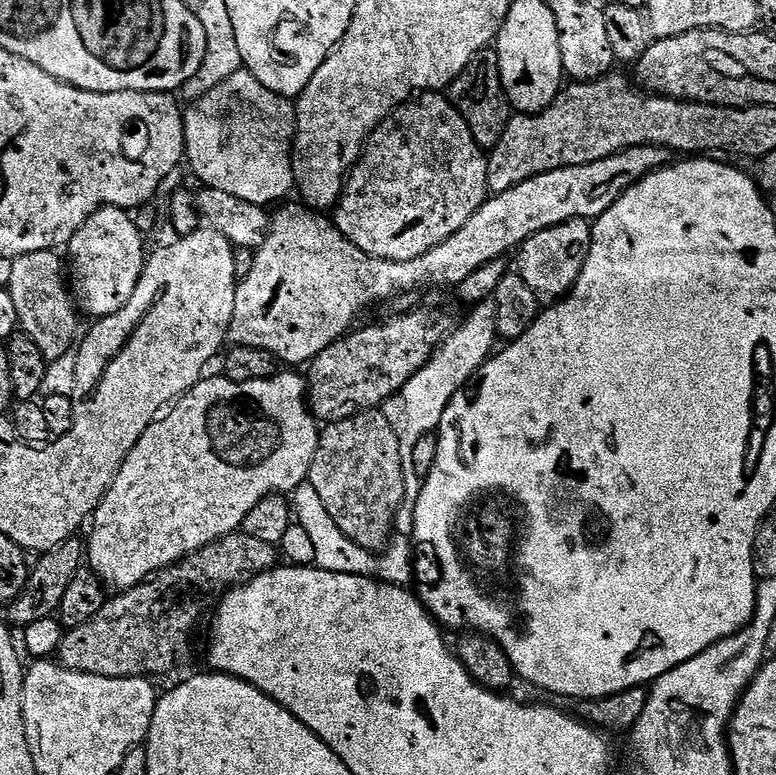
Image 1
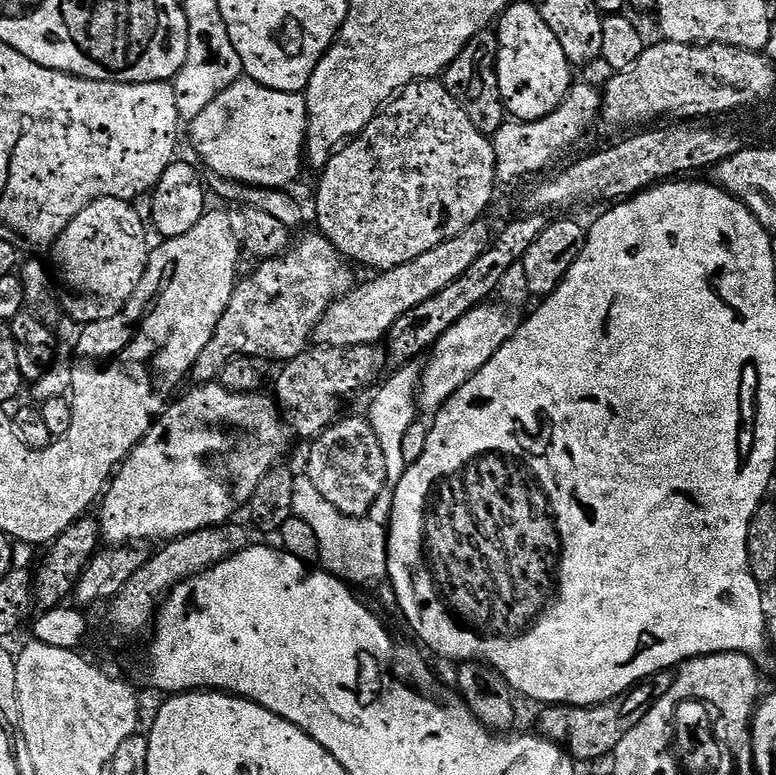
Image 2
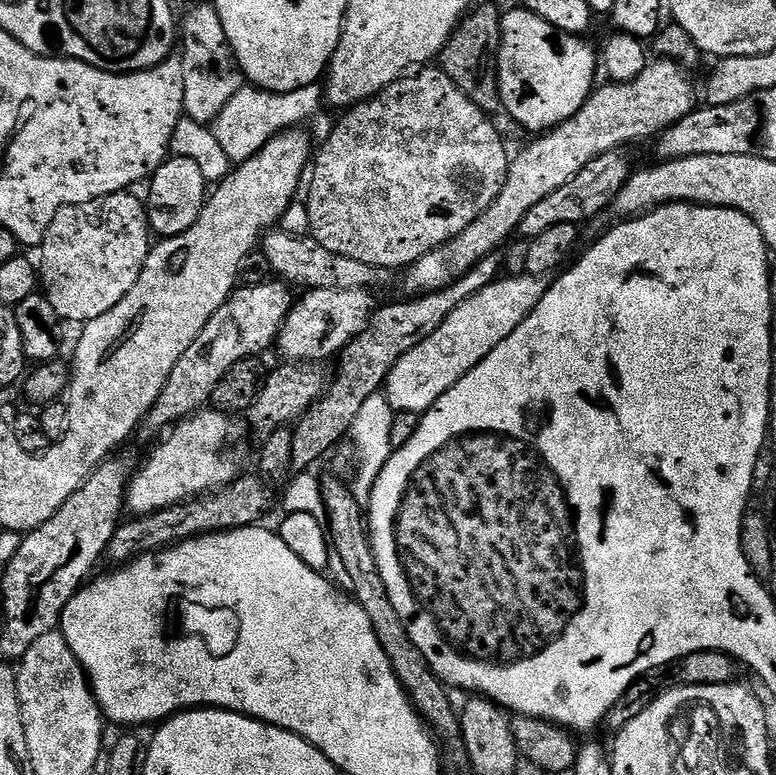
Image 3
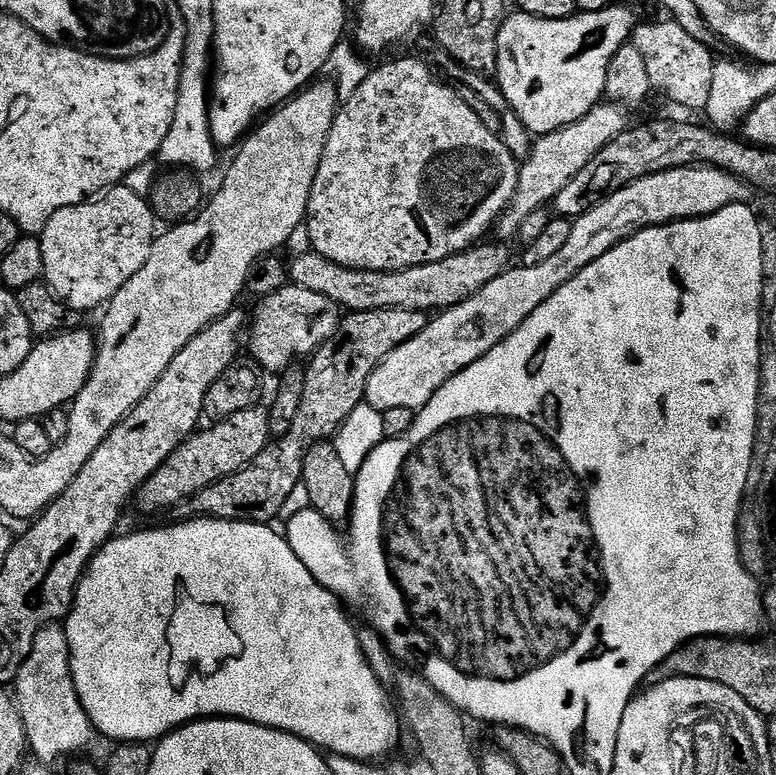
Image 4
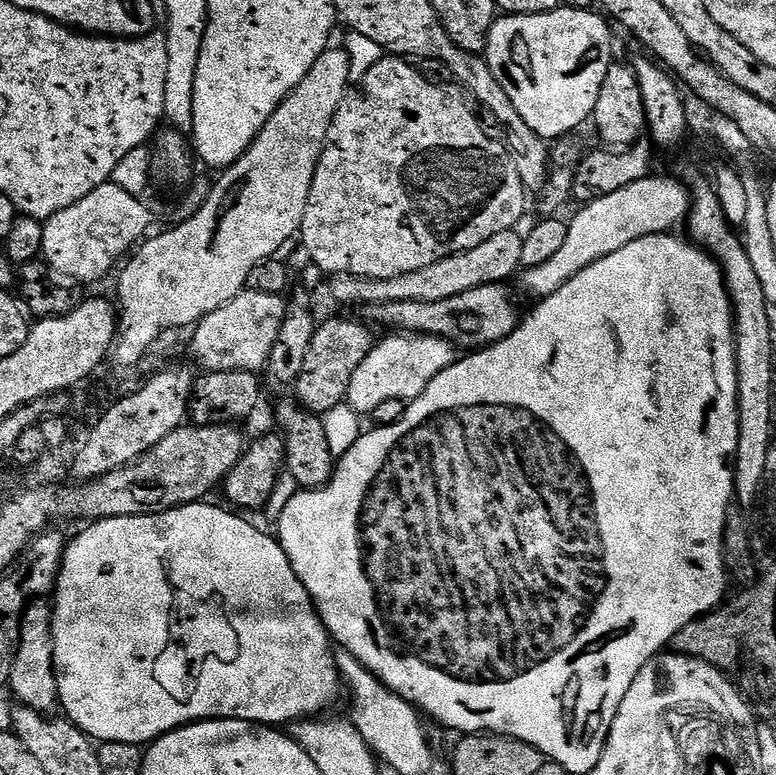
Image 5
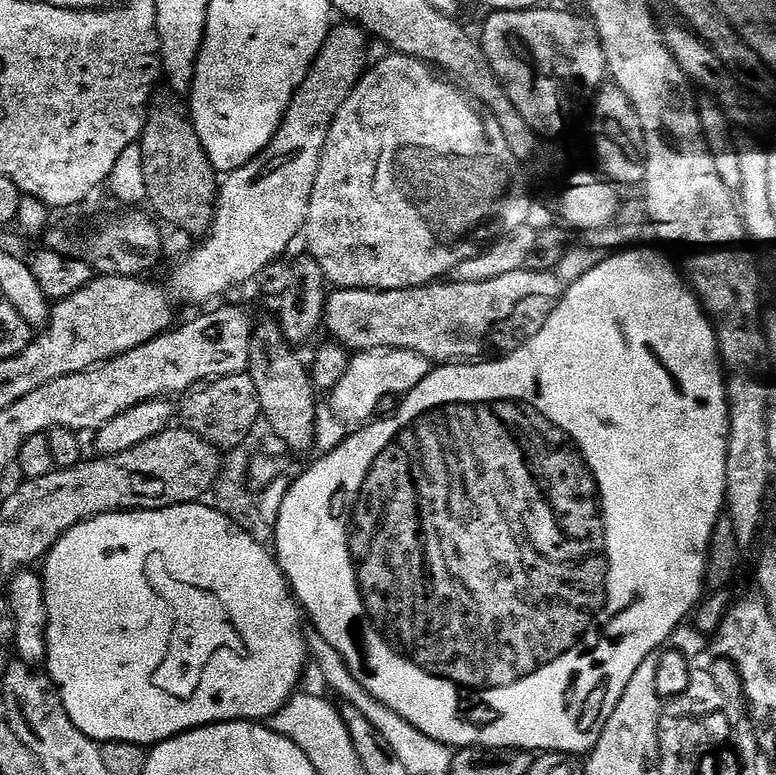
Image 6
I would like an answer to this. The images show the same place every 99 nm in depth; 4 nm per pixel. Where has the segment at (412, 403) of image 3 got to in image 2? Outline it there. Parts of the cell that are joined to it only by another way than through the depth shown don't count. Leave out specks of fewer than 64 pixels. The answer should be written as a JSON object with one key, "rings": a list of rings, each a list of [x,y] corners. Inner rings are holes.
{"rings":[[[500,302],[480,304],[470,310],[470,314],[454,322],[446,334],[442,334],[435,348],[431,349],[432,365],[423,373],[418,389],[418,404],[425,413],[439,412],[459,388],[466,386],[466,382],[470,382],[470,378],[474,378],[474,374],[478,374],[478,370],[482,370],[482,366],[486,366],[486,362],[490,362],[498,350],[502,350],[504,343],[515,334],[518,327],[518,320],[511,314],[513,313]]]}

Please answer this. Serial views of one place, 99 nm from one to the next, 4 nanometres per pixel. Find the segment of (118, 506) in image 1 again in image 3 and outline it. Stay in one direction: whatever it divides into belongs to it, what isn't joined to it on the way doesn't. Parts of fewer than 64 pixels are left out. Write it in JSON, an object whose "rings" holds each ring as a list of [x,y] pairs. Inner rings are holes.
{"rings":[[[204,410],[175,425],[149,454],[148,461],[135,469],[128,485],[127,511],[137,517],[149,516],[151,512],[183,504],[189,498],[199,498],[233,484],[242,469],[236,465],[240,428],[232,420],[235,419],[229,413]]]}

